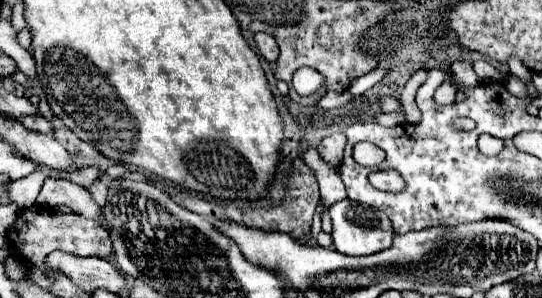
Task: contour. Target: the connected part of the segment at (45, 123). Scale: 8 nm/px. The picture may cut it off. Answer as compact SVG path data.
M36 113L36 115L24 115L22 117L24 121L25 127L28 129L40 129L40 131L44 131L44 133L52 133L52 123L50 123L50 119L46 119L42 113Z

